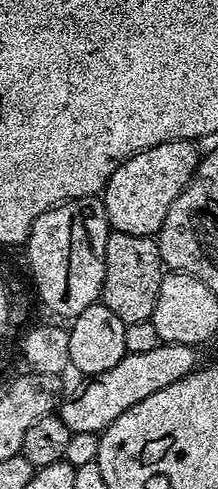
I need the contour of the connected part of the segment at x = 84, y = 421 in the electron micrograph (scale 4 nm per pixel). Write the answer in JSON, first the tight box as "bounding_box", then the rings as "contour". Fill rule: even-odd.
{"bounding_box":[58,343,197,433],"contour":[[[161,343],[154,350],[145,350],[143,354],[125,354],[118,366],[110,366],[110,370],[102,370],[102,374],[89,376],[84,385],[73,396],[65,395],[58,405],[58,415],[62,422],[73,432],[101,433],[130,406],[138,406],[142,398],[150,398],[150,394],[158,394],[170,382],[178,382],[178,378],[186,378],[186,374],[195,372],[197,349],[190,344]]]}

